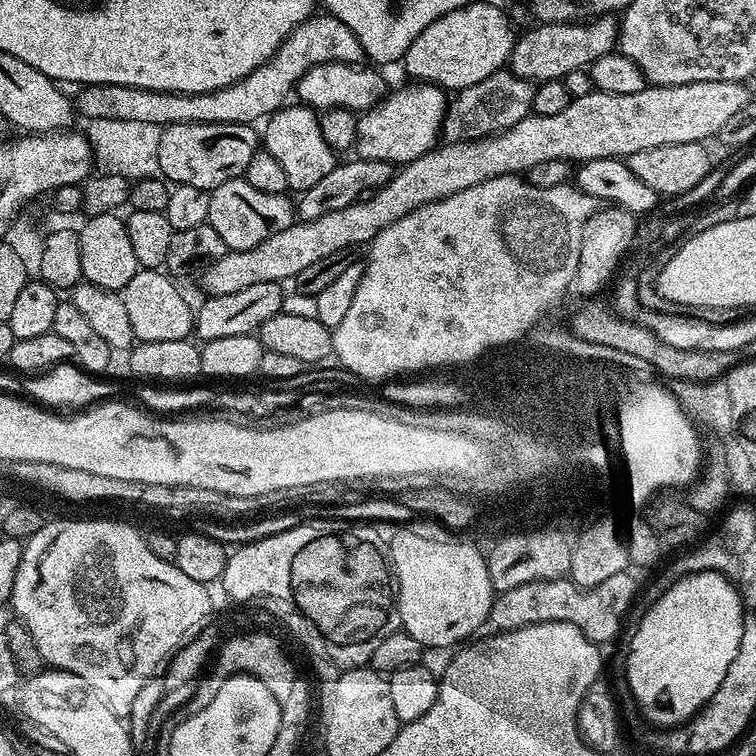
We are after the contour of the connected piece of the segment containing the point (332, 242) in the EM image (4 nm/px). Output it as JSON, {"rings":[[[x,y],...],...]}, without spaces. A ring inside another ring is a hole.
{"rings":[[[690,82],[682,86],[646,86],[638,90],[638,94],[606,94],[594,90],[586,94],[586,98],[573,99],[559,114],[530,114],[513,128],[493,136],[457,144],[443,143],[422,154],[422,158],[403,165],[384,188],[376,189],[350,206],[342,206],[342,210],[334,210],[322,218],[300,220],[266,238],[266,242],[250,246],[250,250],[230,250],[204,269],[199,277],[203,295],[235,294],[258,282],[295,281],[306,266],[321,258],[356,250],[359,244],[371,244],[378,233],[420,206],[458,194],[470,186],[515,177],[515,172],[526,174],[538,166],[538,162],[626,158],[654,146],[711,141],[722,126],[748,104],[750,93],[744,88],[747,87],[740,82]]]}

